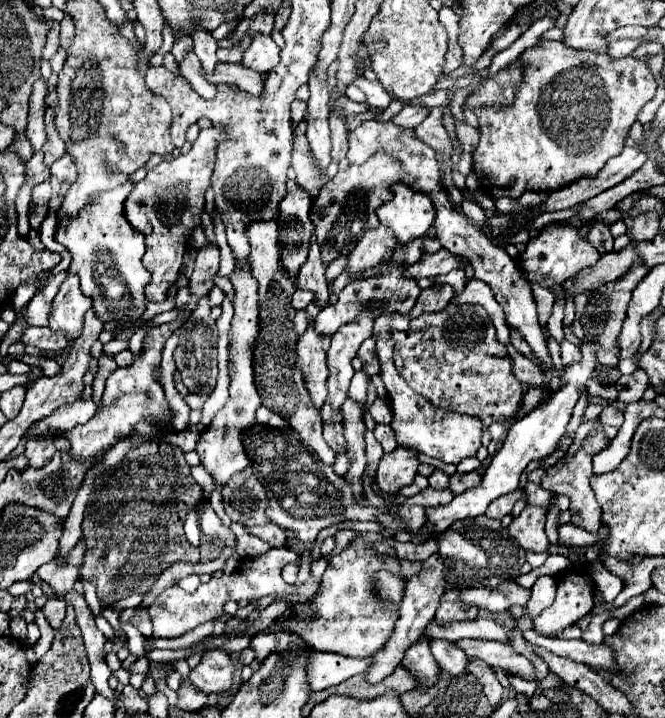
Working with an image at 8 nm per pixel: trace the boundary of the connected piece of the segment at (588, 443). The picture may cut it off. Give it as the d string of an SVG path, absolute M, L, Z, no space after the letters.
M603 427L596 430L595 434L583 440L583 444L574 454L568 458L568 468L566 462L558 462L558 464L550 467L542 477L540 486L544 490L548 490L550 494L564 494L570 498L570 512L572 512L572 524L596 534L600 530L602 524L602 510L600 504L594 498L594 492L590 488L590 476L592 476L592 458L600 452L600 450L610 446L610 438L606 436Z

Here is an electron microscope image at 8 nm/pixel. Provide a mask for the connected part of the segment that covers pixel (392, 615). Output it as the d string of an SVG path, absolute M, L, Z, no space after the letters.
M356 538L340 554L330 558L328 570L322 576L322 592L306 604L316 610L314 620L290 620L276 624L290 626L294 634L310 642L318 652L334 652L350 658L370 658L372 654L376 654L376 650L380 650L380 646L384 646L384 642L390 638L398 618L398 610L392 602L376 598L370 578L378 570L400 574L400 564L398 558L390 556L384 556L382 560L376 550L370 550L364 544L366 542L362 538Z

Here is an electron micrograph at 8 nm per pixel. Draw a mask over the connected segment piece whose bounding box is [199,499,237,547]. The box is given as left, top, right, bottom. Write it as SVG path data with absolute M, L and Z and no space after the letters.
M209 499L203 505L200 513L200 529L210 537L219 537L227 547L234 547L237 543L235 535L229 528L222 525L222 521L212 509Z

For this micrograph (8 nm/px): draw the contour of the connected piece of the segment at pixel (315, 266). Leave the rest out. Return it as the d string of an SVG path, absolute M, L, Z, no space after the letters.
M312 238L312 242L310 242L310 256L308 256L308 262L300 268L296 286L300 290L314 292L312 302L318 304L320 308L324 308L328 304L328 284L326 284L324 272L326 272L326 266L322 264L320 246L316 244L316 238Z

